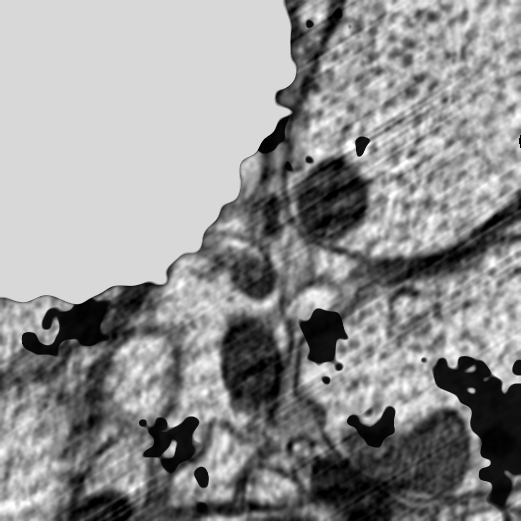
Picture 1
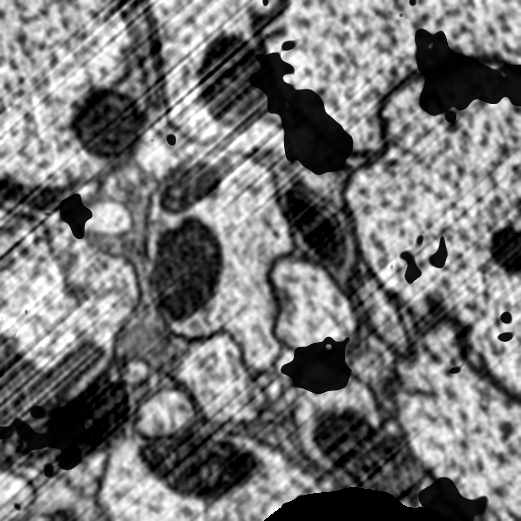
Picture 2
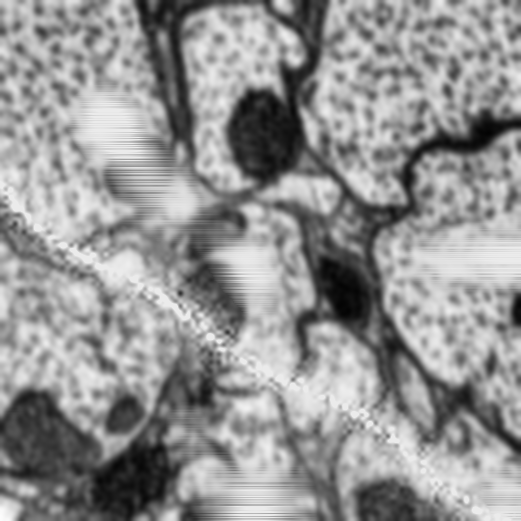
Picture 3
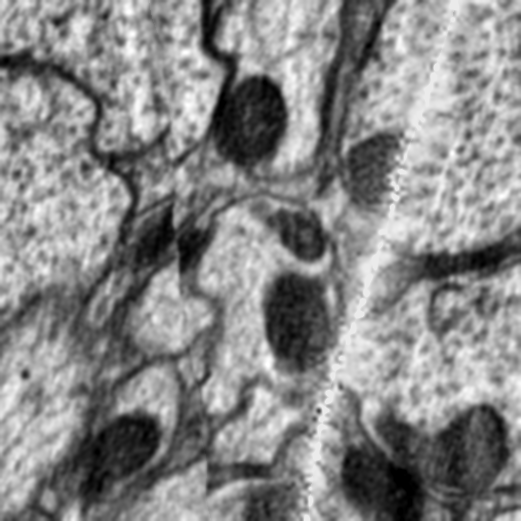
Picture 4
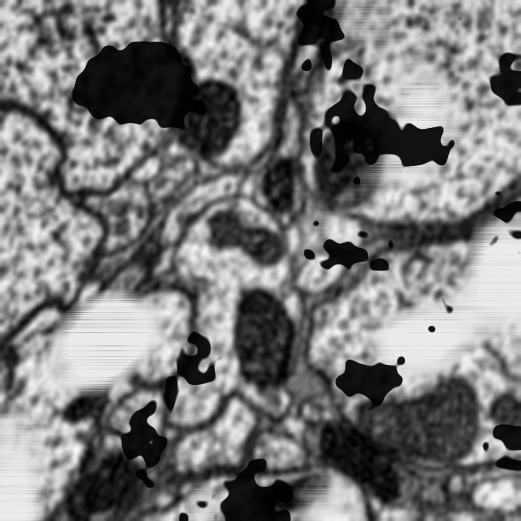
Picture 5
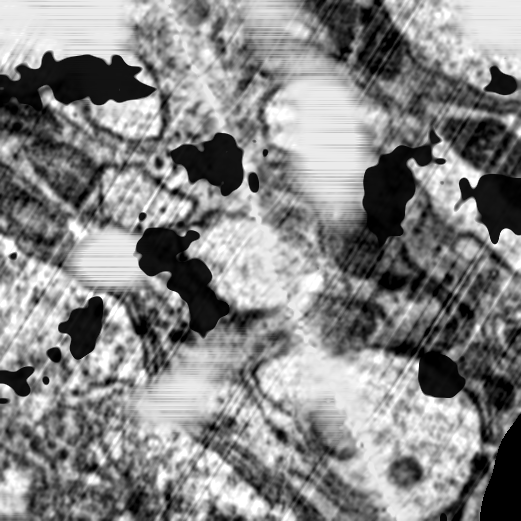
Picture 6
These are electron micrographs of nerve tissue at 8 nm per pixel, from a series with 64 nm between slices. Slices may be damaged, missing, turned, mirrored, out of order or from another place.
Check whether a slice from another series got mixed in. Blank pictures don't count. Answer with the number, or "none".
6

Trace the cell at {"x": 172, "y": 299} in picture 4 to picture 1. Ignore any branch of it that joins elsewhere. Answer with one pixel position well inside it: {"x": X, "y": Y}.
{"x": 139, "y": 382}

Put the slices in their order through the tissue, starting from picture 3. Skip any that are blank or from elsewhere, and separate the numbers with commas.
3, 2, 4, 1, 5

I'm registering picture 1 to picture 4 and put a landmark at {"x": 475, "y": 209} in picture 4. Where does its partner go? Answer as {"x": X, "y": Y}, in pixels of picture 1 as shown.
{"x": 427, "y": 214}

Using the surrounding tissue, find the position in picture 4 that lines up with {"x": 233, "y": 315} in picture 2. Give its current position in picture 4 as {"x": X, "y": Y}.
{"x": 247, "y": 359}

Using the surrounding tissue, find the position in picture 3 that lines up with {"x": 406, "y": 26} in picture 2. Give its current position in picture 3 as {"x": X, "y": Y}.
{"x": 436, "y": 81}

